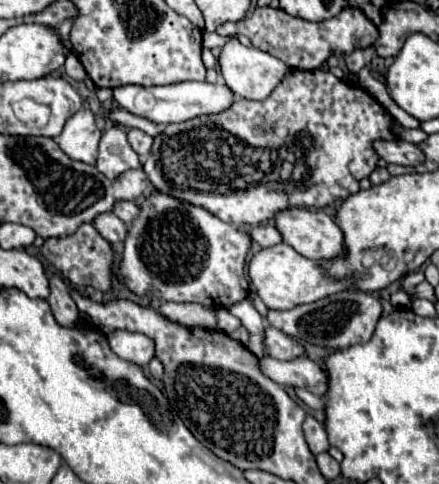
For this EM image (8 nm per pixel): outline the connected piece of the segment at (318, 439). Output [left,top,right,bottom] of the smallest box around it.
[303,415,329,455]

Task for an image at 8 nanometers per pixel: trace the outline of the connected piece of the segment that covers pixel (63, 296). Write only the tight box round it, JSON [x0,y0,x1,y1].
[47,277,79,327]

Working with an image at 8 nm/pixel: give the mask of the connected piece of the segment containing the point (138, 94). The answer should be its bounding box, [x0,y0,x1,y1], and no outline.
[113,81,233,125]

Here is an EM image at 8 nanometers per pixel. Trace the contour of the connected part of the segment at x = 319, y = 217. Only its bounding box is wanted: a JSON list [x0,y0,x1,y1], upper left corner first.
[275,207,343,259]

